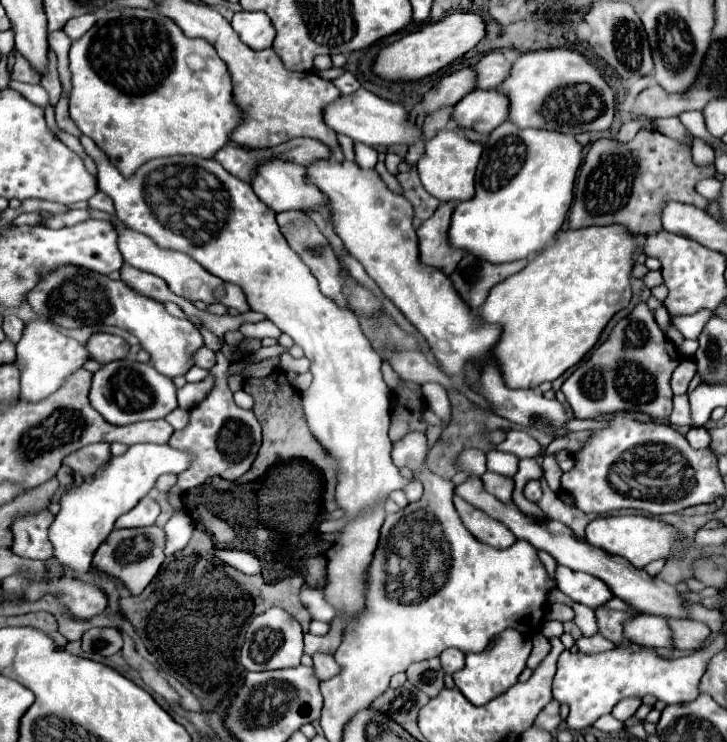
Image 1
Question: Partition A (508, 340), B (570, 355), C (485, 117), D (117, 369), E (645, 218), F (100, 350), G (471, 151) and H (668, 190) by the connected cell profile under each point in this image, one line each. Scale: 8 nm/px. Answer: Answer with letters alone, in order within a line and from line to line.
A B
C
D
E H
F
G

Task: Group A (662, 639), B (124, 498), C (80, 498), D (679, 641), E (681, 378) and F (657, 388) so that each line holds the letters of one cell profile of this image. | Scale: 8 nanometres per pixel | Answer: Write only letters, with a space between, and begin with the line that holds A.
A
B C
D
E
F

